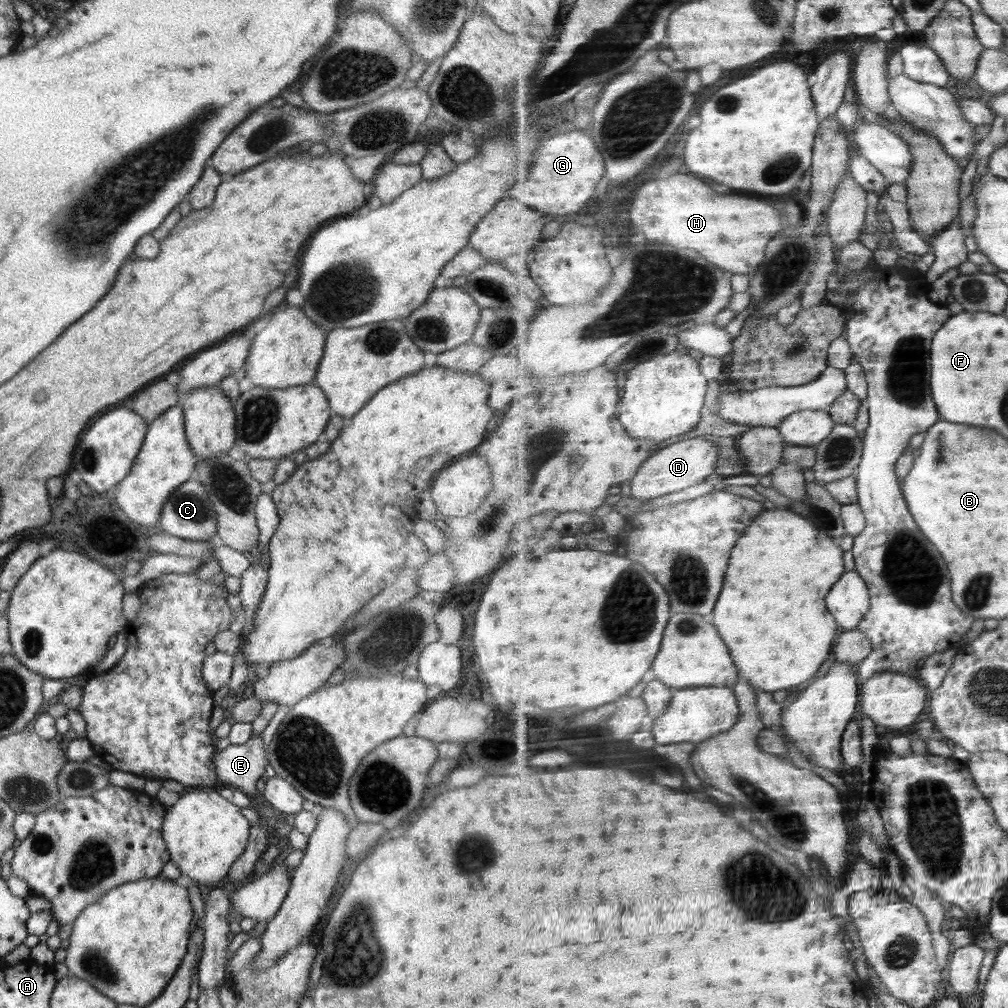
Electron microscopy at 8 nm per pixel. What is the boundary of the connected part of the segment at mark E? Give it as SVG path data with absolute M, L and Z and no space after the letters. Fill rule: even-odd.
M259 734L250 737L247 743L231 744L217 750L213 763L219 784L240 788L250 797L263 779L262 774L268 764L267 751Z

